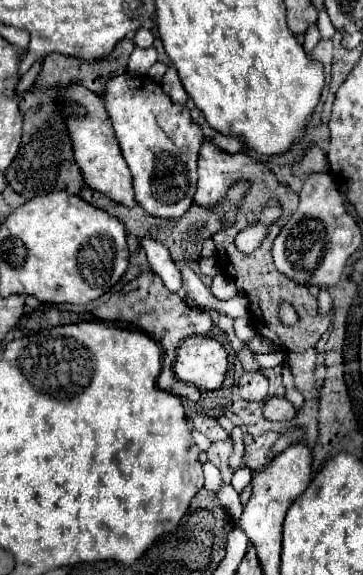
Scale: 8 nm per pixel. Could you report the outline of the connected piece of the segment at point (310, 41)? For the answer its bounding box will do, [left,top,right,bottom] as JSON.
[303,24,319,54]

